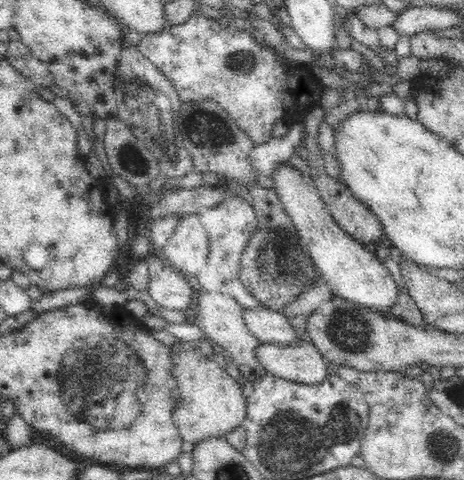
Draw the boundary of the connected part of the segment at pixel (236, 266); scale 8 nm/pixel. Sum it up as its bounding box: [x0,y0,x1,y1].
[192,194,265,309]

